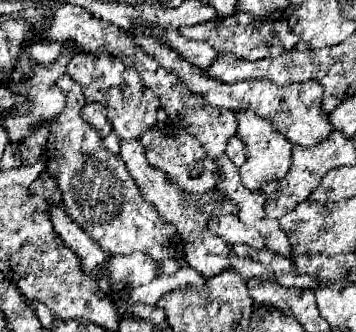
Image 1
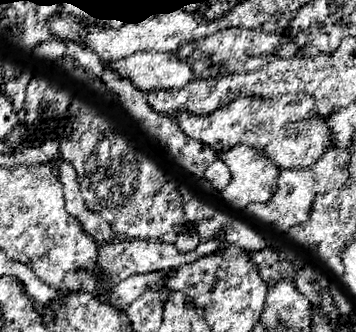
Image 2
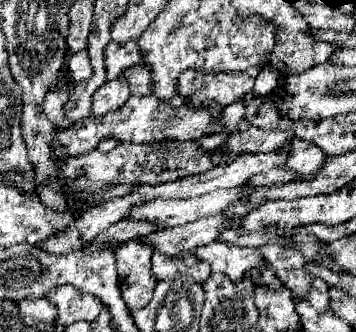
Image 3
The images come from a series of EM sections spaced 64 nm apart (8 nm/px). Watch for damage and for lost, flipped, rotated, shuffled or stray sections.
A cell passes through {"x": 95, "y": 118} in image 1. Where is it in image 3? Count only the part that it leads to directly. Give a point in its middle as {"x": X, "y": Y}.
{"x": 113, "y": 94}

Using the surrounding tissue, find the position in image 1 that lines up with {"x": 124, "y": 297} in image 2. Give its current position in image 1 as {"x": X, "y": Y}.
{"x": 113, "y": 311}

